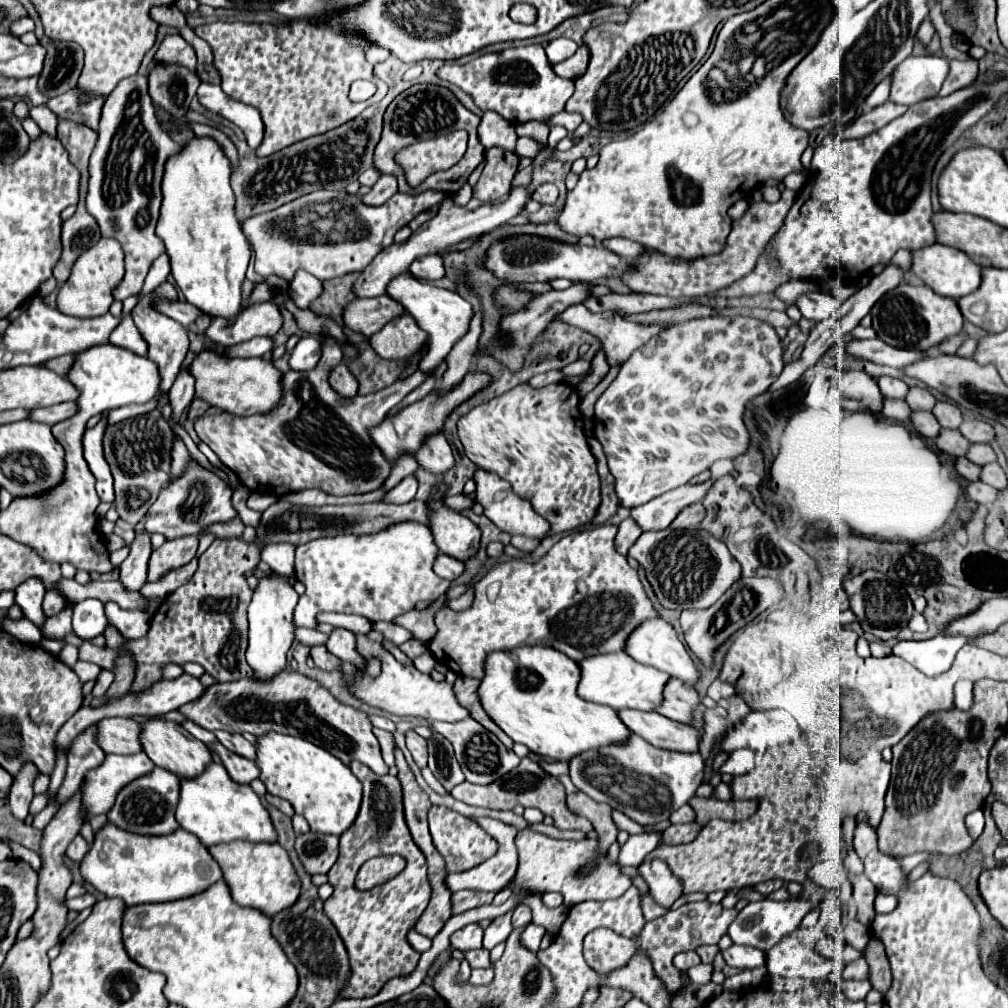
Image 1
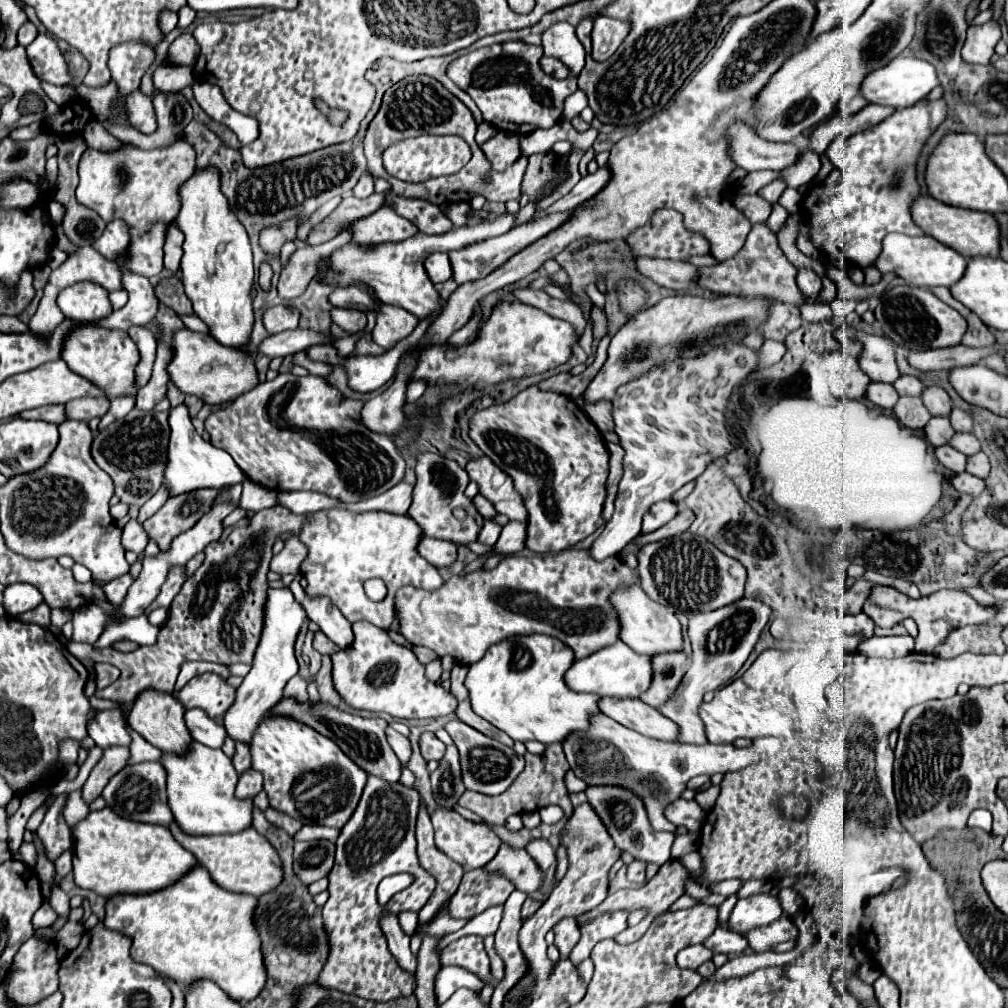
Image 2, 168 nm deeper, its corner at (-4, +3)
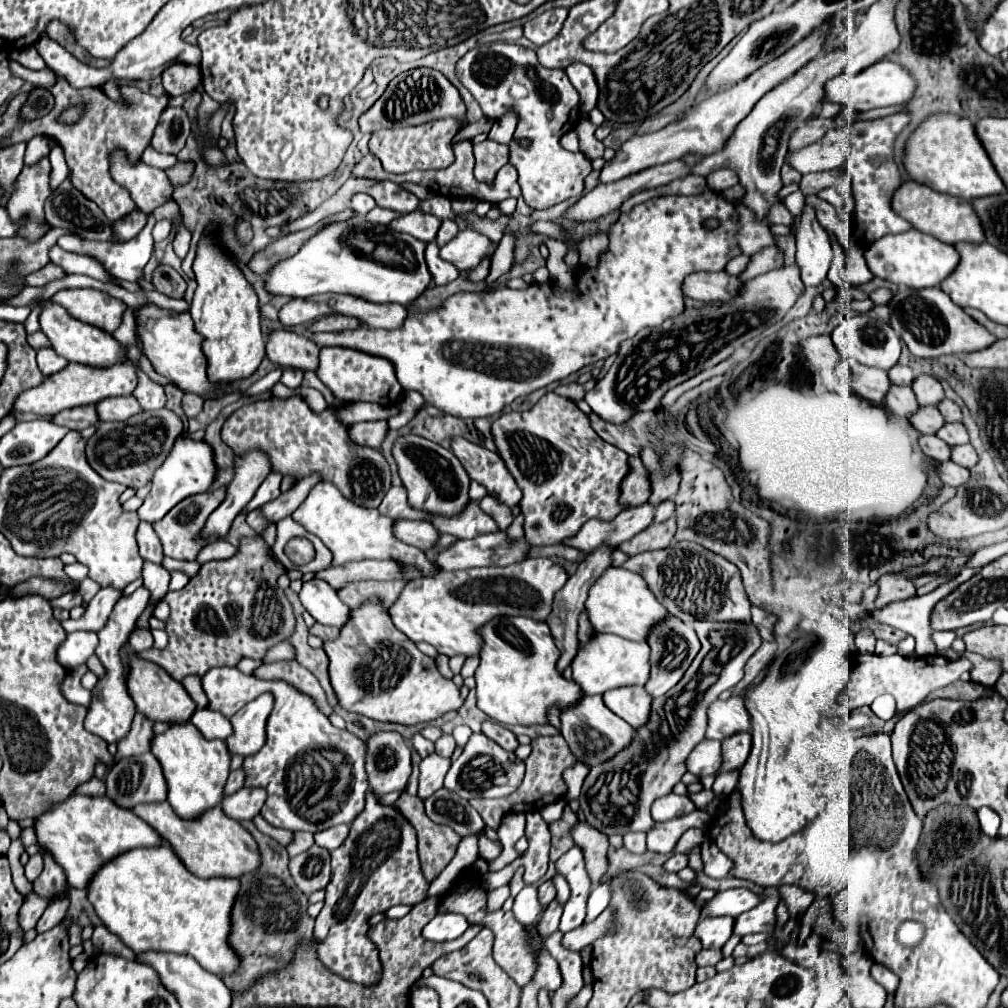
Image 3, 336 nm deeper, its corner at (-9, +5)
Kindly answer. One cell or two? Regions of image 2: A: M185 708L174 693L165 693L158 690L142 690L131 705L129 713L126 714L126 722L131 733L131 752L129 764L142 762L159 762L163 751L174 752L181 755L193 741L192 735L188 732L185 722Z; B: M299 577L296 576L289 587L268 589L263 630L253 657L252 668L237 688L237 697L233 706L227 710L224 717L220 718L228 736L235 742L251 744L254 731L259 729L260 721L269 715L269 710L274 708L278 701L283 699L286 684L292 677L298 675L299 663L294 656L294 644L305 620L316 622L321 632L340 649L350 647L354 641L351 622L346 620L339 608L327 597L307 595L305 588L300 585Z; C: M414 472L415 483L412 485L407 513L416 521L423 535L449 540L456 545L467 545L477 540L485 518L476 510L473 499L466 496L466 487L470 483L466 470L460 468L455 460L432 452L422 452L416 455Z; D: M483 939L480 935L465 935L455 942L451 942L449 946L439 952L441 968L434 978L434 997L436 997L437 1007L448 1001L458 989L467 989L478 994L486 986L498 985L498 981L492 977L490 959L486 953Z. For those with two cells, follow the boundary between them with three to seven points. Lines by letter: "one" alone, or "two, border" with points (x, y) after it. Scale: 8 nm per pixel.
A: two, border (130, 729), (132, 728), (137, 731), (162, 751)
B: two, border (289, 587), (299, 603), (307, 619)
C: one
D: two, border (441, 967), (443, 965), (464, 967), (474, 974), (485, 986)

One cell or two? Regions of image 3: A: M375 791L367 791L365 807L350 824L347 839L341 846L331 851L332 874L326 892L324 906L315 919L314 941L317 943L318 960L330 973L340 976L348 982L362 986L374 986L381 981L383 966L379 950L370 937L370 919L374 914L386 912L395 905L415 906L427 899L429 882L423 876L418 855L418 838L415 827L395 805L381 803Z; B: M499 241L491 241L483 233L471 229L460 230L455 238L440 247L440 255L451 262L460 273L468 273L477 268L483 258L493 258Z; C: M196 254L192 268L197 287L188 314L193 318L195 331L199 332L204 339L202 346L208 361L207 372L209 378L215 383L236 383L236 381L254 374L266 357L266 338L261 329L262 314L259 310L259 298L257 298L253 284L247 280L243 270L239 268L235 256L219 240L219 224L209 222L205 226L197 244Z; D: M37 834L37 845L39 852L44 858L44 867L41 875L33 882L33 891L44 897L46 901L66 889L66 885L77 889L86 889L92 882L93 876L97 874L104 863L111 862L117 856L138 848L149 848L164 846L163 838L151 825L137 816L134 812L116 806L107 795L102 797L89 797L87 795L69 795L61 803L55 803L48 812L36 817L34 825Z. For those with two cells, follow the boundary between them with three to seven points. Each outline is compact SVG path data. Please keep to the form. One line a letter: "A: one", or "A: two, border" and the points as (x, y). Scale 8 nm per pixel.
A: one
B: one
C: one
D: two, border (40, 849), (47, 849), (55, 858), (64, 872), (66, 884)

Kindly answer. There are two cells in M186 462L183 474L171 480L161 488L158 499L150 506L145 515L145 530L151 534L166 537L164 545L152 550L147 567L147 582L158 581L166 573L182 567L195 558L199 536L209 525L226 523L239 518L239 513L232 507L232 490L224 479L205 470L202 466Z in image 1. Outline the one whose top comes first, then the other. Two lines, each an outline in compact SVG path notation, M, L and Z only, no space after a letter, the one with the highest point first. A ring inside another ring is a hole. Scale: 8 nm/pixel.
M186 462L183 474L171 480L161 488L158 499L150 506L145 515L145 530L151 534L162 534L166 540L174 540L191 535L200 536L209 525L226 523L239 518L232 507L232 490L224 479L205 470L202 466Z
M191 535L167 540L158 549L153 549L147 567L147 582L158 581L172 569L189 563L191 559L195 558L198 541L199 536Z

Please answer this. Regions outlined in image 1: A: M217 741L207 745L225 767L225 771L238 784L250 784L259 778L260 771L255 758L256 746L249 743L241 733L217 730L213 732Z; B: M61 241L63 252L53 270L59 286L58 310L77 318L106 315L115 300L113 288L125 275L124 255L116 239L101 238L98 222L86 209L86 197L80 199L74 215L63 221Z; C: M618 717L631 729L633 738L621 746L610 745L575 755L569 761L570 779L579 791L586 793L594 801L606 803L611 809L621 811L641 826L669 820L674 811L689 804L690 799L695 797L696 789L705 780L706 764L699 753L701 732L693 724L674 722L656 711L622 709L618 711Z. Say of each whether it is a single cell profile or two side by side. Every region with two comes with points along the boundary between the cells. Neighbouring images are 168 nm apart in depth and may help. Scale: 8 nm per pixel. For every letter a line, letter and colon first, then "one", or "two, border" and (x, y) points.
A: two, border (217, 741), (229, 750), (254, 760)
B: two, border (101, 238), (75, 261), (70, 274), (59, 286)
C: two, border (633, 734), (641, 736), (659, 748), (688, 753), (698, 752)

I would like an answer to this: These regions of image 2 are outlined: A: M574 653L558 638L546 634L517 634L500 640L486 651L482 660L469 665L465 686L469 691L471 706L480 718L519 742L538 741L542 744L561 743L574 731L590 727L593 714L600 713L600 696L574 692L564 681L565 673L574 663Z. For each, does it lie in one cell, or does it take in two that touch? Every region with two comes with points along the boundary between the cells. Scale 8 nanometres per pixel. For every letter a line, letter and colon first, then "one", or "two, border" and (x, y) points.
A: one

